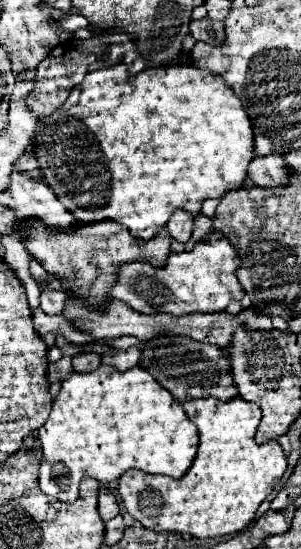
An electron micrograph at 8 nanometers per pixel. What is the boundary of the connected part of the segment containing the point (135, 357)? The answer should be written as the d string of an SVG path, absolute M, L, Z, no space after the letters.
M128 348L124 352L116 352L116 354L104 354L102 362L104 364L112 364L116 370L128 370L132 366L136 366L140 362L142 352L138 348Z

